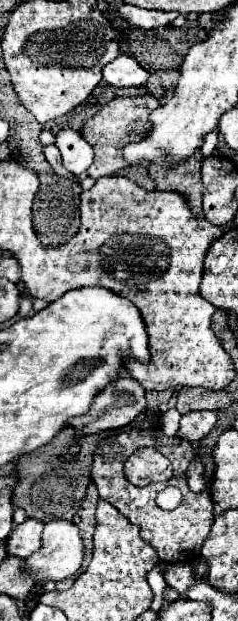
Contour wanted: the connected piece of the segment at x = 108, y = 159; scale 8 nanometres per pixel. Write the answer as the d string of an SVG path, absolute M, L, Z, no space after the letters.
M147 95L147 97L117 97L117 99L109 101L97 115L93 115L89 121L85 121L81 135L95 151L95 161L87 169L89 177L93 177L93 179L107 177L107 175L113 175L127 165L123 161L121 147L129 141L139 141L139 137L143 139L145 133L149 133L147 115L157 107L159 107L159 101L153 95Z

